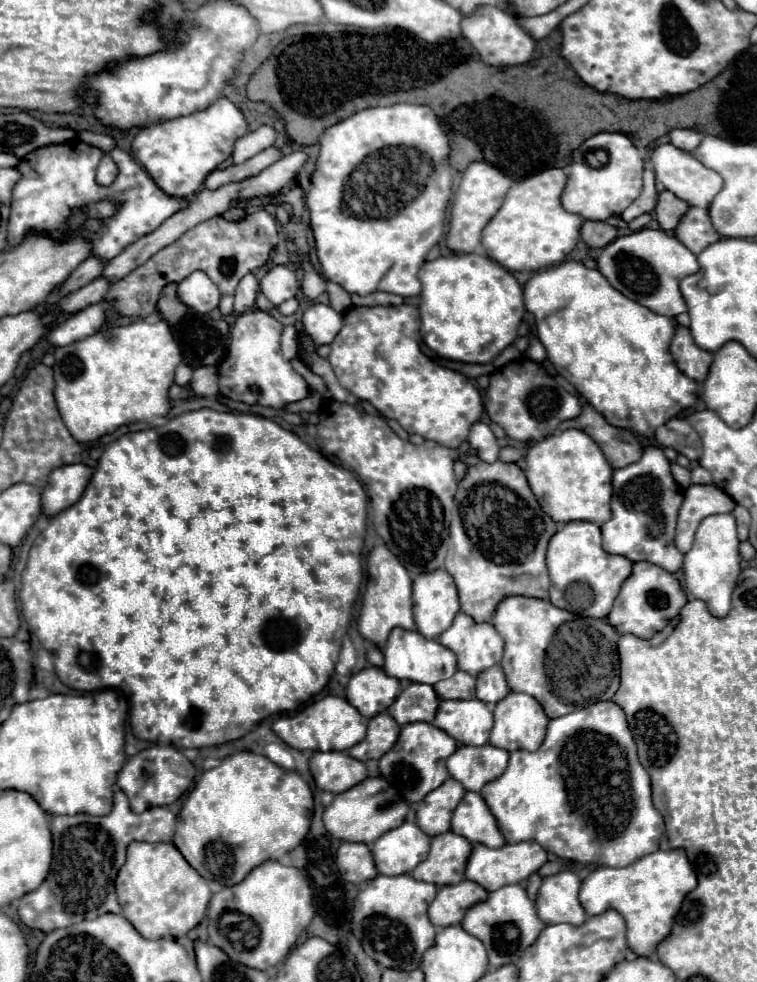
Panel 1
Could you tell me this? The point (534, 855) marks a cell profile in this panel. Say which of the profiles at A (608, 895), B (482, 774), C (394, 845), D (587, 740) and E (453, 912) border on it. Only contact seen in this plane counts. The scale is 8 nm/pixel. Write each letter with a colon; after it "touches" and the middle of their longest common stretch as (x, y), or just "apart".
A: apart
B: apart
C: apart
D: touches (531, 840)
E: touches (478, 884)

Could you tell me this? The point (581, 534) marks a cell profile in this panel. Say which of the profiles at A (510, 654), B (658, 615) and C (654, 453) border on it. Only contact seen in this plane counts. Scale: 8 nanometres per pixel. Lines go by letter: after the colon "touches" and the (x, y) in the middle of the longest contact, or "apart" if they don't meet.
A: touches (574, 613)
B: touches (620, 588)
C: touches (610, 552)

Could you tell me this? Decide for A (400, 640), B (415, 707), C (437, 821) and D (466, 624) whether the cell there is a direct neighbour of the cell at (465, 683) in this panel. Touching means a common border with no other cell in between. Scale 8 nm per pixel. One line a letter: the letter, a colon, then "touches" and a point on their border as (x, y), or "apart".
A: touches (446, 678)
B: touches (436, 693)
C: apart
D: touches (468, 673)

